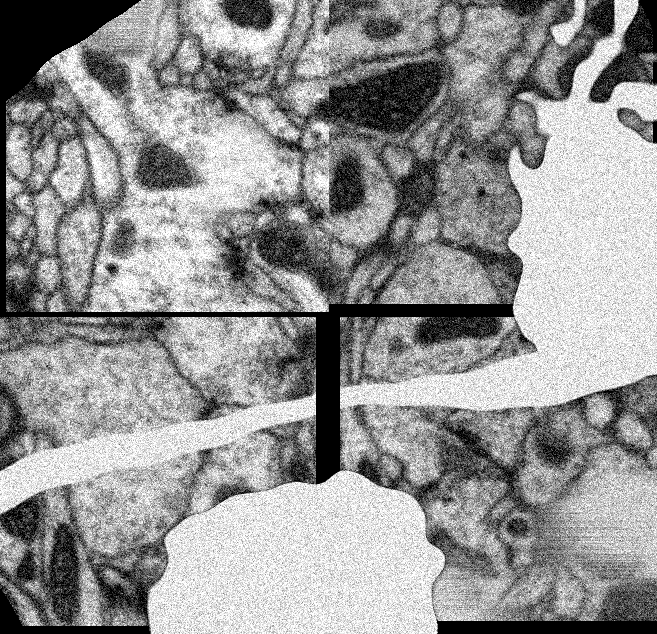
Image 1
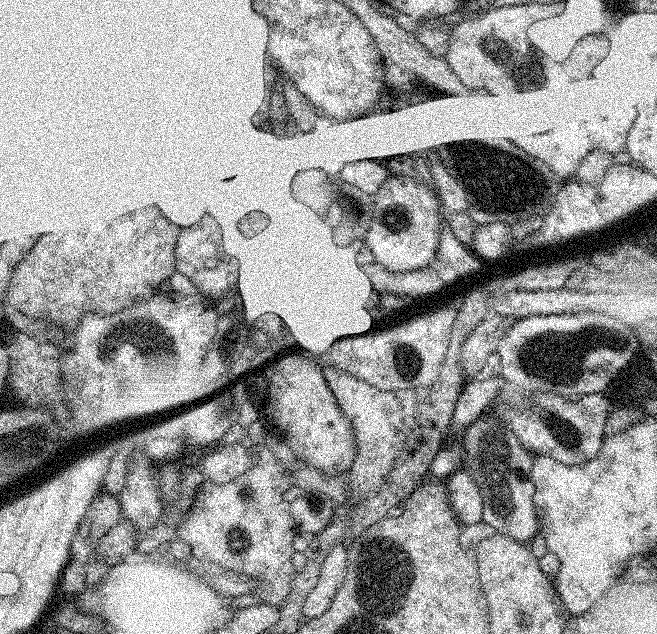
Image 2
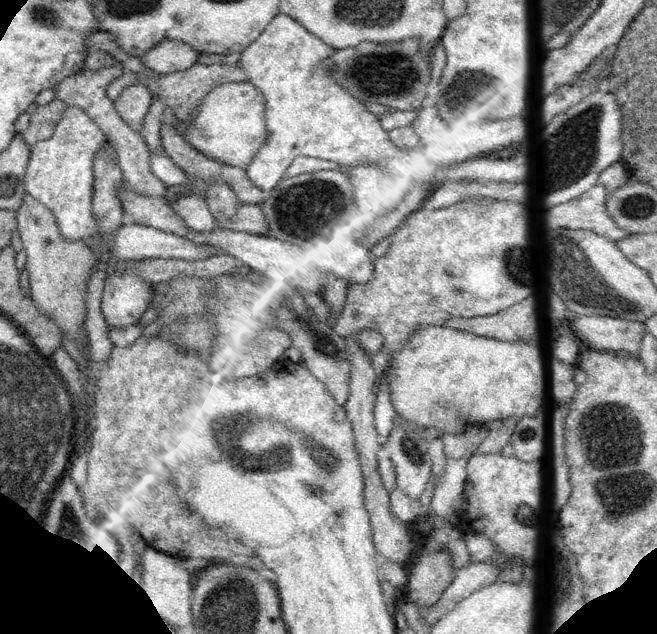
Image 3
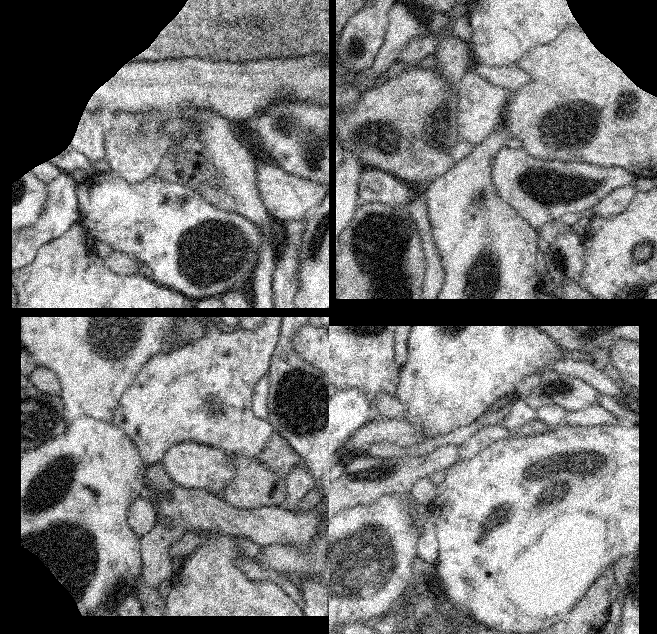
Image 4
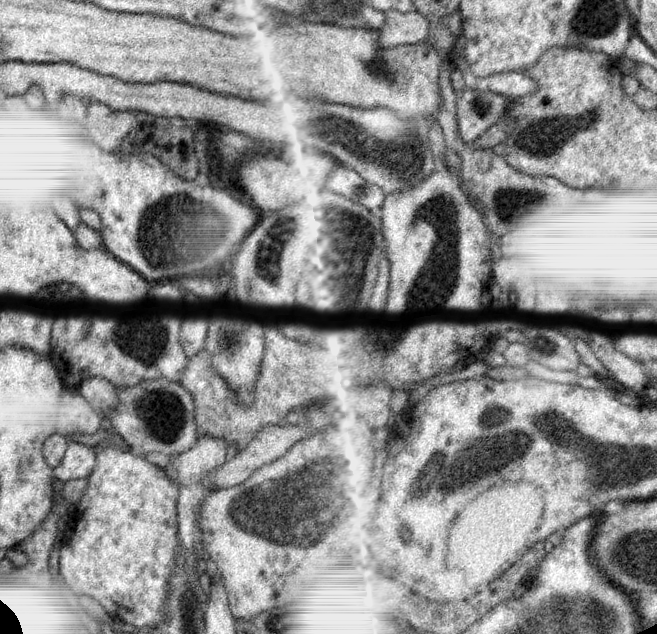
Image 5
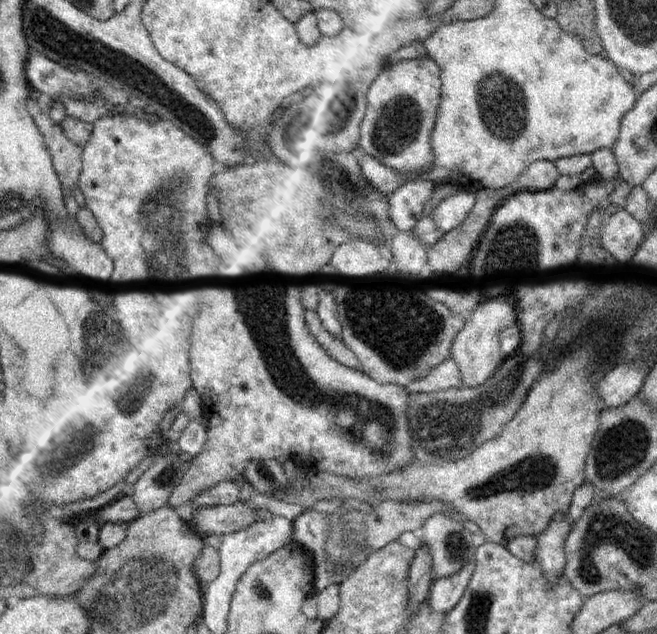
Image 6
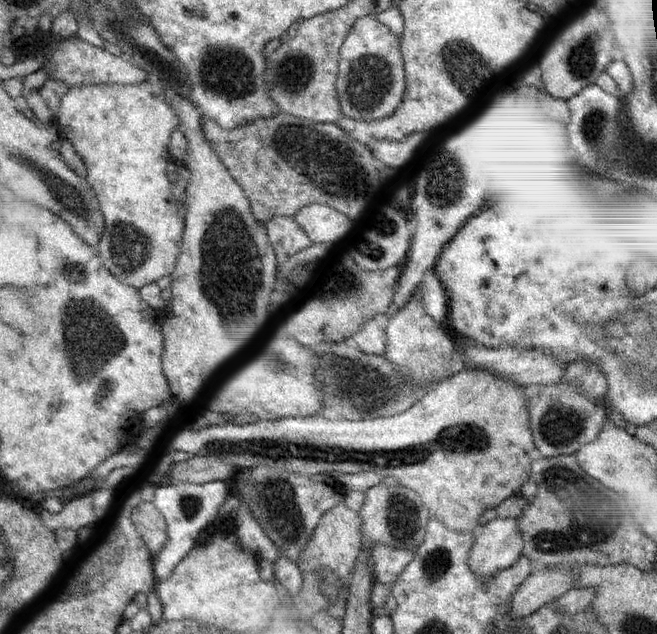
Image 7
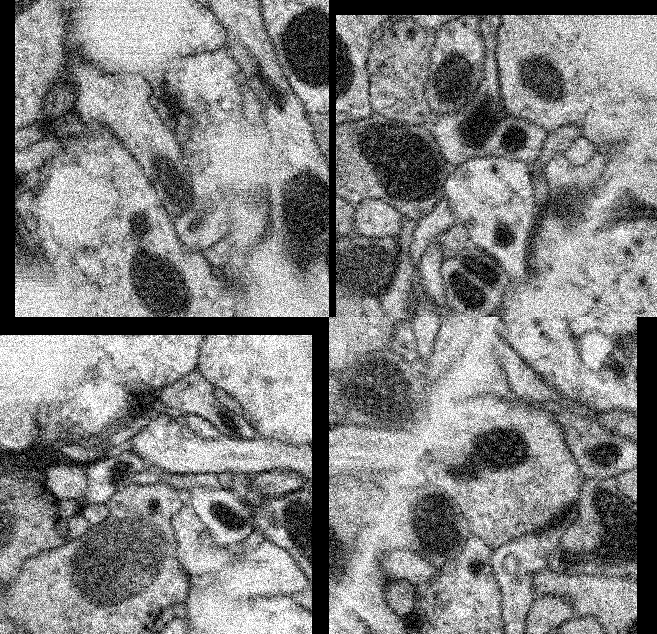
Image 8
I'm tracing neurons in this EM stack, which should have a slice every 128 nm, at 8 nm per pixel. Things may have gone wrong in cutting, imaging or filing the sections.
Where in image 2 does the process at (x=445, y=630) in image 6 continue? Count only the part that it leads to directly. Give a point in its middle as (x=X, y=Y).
(x=528, y=618)

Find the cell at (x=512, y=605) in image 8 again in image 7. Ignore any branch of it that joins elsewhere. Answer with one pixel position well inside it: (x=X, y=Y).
(x=499, y=545)

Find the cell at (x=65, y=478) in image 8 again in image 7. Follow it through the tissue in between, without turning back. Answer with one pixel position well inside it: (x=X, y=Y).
(x=78, y=515)

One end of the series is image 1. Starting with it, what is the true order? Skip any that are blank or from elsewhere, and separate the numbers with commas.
1, 2, 3, 4, 5, 6, 7, 8

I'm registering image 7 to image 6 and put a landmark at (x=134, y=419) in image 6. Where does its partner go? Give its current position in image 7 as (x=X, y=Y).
(x=106, y=417)

